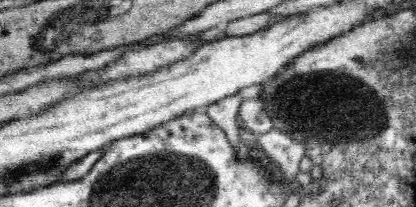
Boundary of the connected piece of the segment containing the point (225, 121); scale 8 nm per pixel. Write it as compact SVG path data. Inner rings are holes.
M234 94L206 107L208 117L227 133L228 139L237 154L240 151L240 128L238 127L236 116L239 115L241 103L242 97L240 94Z

